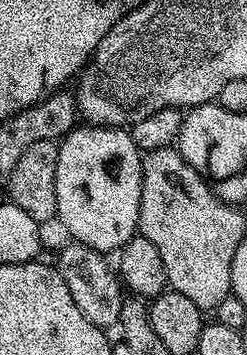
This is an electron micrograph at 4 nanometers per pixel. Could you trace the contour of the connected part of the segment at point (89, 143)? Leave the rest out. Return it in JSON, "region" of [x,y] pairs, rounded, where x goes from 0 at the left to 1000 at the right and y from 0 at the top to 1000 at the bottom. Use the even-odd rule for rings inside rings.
{"region":[[[308,355],[251,386],[227,445],[227,620],[283,651],[287,679],[417,715],[462,715],[538,670],[559,654],[575,442],[579,431],[563,428],[551,400],[534,400],[510,361]]]}

